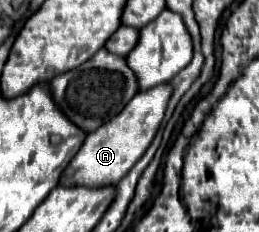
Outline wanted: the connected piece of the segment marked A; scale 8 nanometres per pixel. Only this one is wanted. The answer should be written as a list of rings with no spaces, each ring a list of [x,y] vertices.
[[[158,85],[156,89],[148,89],[144,93],[136,93],[134,99],[118,113],[118,117],[110,119],[106,125],[98,127],[94,133],[88,133],[82,147],[74,155],[68,169],[64,169],[60,183],[62,187],[110,187],[116,185],[142,157],[142,153],[152,143],[158,125],[164,119],[164,111],[170,99],[172,87]]]

